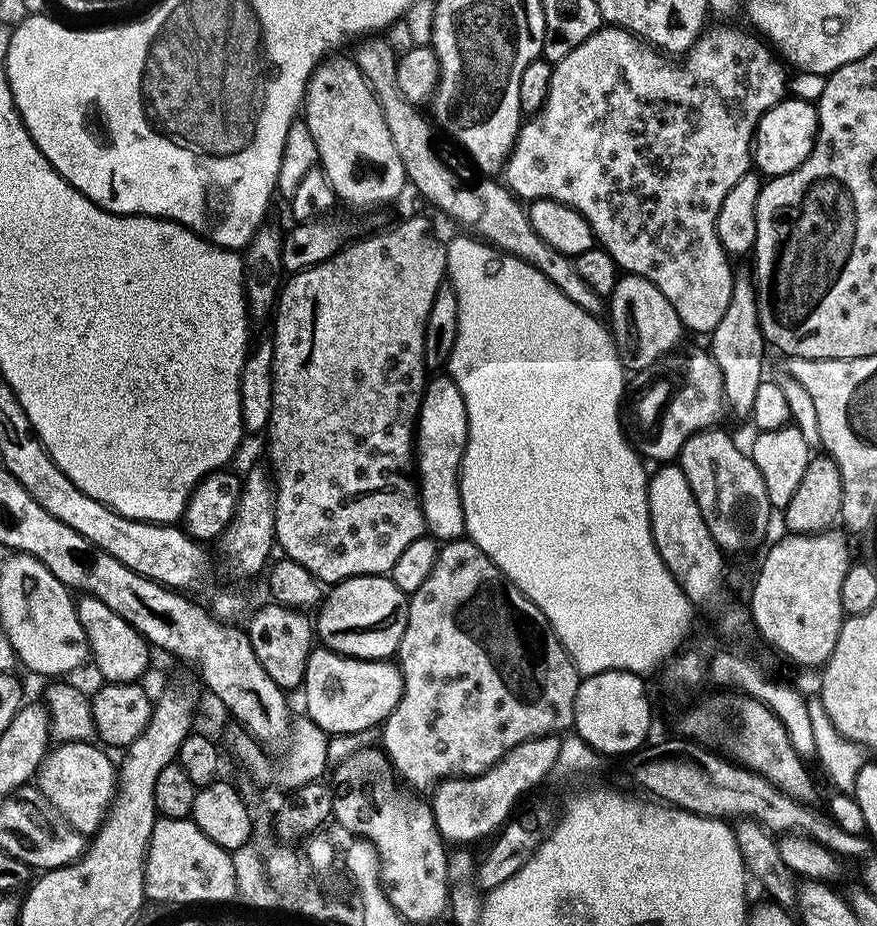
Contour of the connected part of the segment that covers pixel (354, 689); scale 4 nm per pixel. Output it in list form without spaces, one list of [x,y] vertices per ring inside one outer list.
[[[320,646],[308,653],[308,669],[302,695],[304,704],[308,707],[307,719],[313,720],[321,732],[327,732],[329,737],[356,736],[359,732],[368,732],[371,728],[379,729],[398,710],[398,702],[402,702],[404,693],[404,675],[400,673],[400,665],[396,662],[382,660],[355,660],[343,656],[329,648]]]

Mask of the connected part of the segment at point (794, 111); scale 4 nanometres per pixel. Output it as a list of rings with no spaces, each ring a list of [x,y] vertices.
[[[785,98],[762,118],[756,131],[754,145],[754,168],[761,177],[775,178],[785,176],[810,158],[820,137],[820,110],[813,101],[799,98]]]

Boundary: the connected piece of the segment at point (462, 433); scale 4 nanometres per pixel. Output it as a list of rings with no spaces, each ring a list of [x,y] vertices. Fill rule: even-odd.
[[[440,374],[429,379],[424,389],[424,401],[420,407],[420,418],[416,425],[416,466],[420,486],[420,505],[424,511],[424,522],[429,520],[463,520],[466,514],[462,506],[460,471],[464,469],[464,455],[468,449],[470,418],[466,410],[466,398],[458,390],[451,375]]]

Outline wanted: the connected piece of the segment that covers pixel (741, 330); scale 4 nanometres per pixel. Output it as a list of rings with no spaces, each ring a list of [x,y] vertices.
[[[742,274],[736,276],[734,294],[730,302],[730,310],[726,310],[726,318],[716,331],[711,333],[712,348],[710,355],[716,359],[720,367],[719,379],[724,380],[723,399],[730,412],[736,416],[751,417],[754,410],[754,398],[758,398],[758,386],[765,383],[764,376],[764,348],[766,341],[764,331],[760,329],[760,311],[756,301],[756,285]]]

